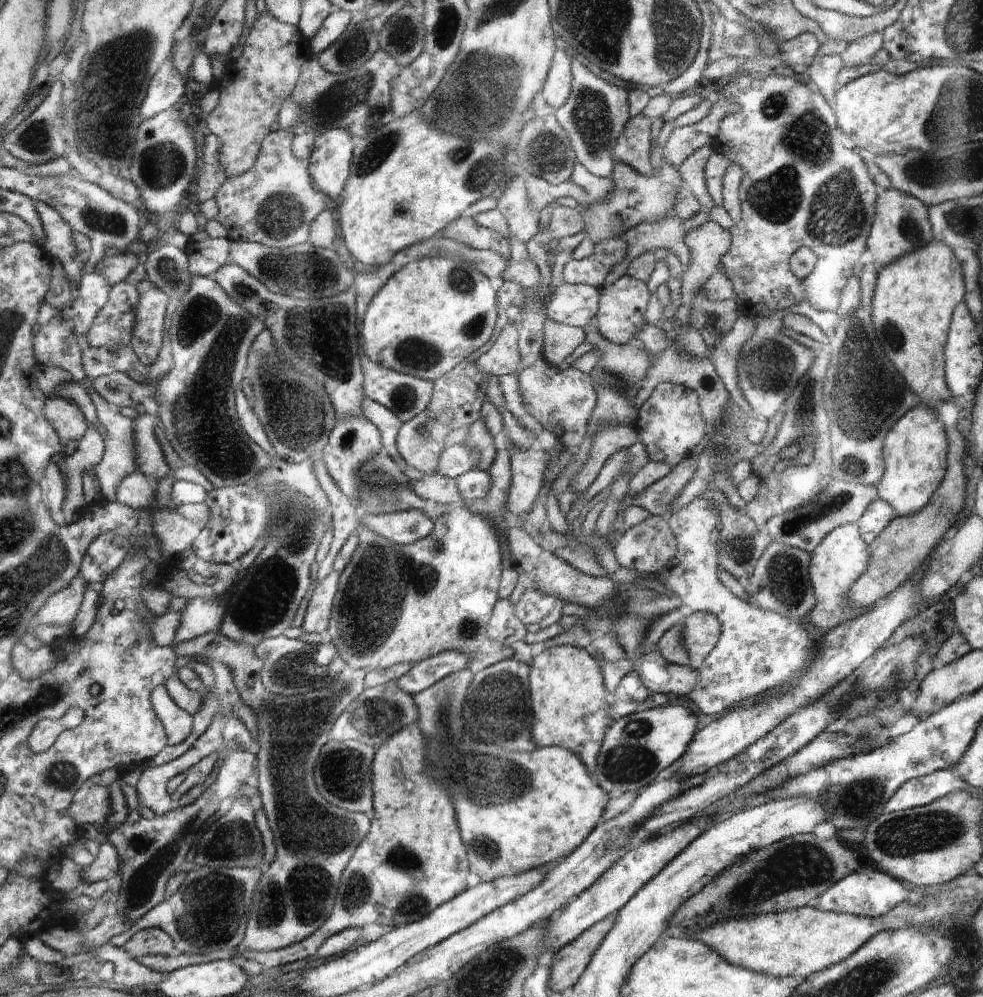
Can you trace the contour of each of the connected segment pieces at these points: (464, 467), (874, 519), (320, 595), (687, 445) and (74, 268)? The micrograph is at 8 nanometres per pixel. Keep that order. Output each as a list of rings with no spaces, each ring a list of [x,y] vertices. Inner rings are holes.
[[[461,441],[451,447],[442,454],[438,473],[442,476],[456,479],[468,472],[472,468],[476,468],[477,460],[480,457],[478,451],[473,452],[466,441]]]
[[[879,498],[872,503],[856,523],[862,532],[863,538],[869,545],[897,516],[898,514],[892,506]]]
[[[330,572],[326,580],[322,580],[316,588],[314,594],[310,596],[310,604],[306,610],[304,618],[304,632],[324,632],[328,628],[328,618],[332,610],[332,600],[336,594],[336,582],[338,582],[338,572]]]
[[[658,383],[651,396],[639,407],[639,413],[635,423],[635,432],[638,442],[644,446],[644,451],[650,461],[660,461],[676,466],[682,458],[690,454],[690,450],[701,442],[707,440],[709,428],[703,417],[702,408],[699,406],[699,394],[695,390],[674,383]]]
[[[39,201],[37,207],[47,236],[47,242],[43,245],[47,252],[65,264],[64,272],[75,281],[74,290],[77,290],[92,254],[78,250],[72,223],[56,207],[44,201]]]

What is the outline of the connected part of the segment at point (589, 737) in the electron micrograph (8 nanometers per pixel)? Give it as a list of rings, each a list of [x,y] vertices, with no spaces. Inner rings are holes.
[[[557,645],[537,654],[530,665],[530,697],[534,706],[532,738],[537,746],[540,742],[540,747],[567,748],[576,756],[580,754],[587,767],[595,767],[613,717],[596,660],[580,647]]]

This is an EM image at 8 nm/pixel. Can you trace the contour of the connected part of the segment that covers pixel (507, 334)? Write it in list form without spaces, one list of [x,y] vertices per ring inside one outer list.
[[[515,324],[506,325],[493,346],[477,358],[477,369],[484,375],[509,375],[517,371],[521,356],[517,345],[519,334]]]

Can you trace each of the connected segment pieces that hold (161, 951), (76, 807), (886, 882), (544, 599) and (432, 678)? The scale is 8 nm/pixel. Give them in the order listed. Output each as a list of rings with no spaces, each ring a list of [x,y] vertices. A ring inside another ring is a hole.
[[[148,928],[140,930],[124,949],[134,958],[144,958],[148,954],[168,955],[174,948],[174,942],[170,934],[160,928]]]
[[[103,784],[92,785],[91,792],[80,802],[72,805],[71,813],[82,825],[102,822],[111,811],[111,790]]]
[[[870,867],[868,871],[860,870],[850,873],[842,881],[838,881],[834,886],[831,886],[826,893],[822,893],[818,898],[818,909],[861,917],[879,918],[889,910],[904,903],[908,894],[910,892],[900,884],[899,879],[895,879],[884,871]]]
[[[528,589],[515,606],[516,616],[524,623],[528,633],[544,630],[560,620],[563,600]]]
[[[444,651],[414,664],[406,674],[397,680],[397,685],[412,696],[442,680],[450,673],[466,669],[472,660],[470,655],[460,651]]]

